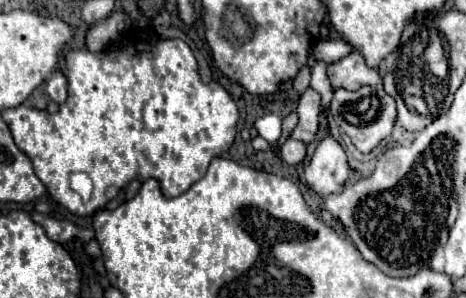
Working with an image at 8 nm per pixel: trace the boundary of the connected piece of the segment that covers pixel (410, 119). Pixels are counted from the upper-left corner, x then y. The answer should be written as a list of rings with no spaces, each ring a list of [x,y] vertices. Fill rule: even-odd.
[[[384,83],[384,89],[386,89],[388,95],[392,95],[392,97],[396,99],[396,105],[398,105],[398,123],[400,123],[406,131],[420,131],[420,129],[424,129],[424,127],[432,121],[430,115],[424,117],[424,115],[420,115],[420,113],[416,113],[416,111],[412,111],[412,109],[408,109],[406,103],[404,103],[404,99],[402,99],[402,95],[396,93],[396,85]]]

